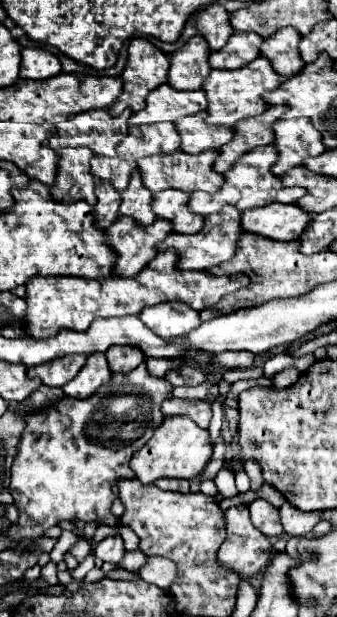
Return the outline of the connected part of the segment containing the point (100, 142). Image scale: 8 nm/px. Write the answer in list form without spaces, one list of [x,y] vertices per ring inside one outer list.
[[[89,110],[85,114],[77,114],[77,118],[59,122],[57,134],[45,140],[45,146],[53,150],[87,146],[99,156],[113,156],[117,142],[121,142],[121,138],[127,134],[127,120],[131,114],[131,110],[125,110],[121,116],[111,116],[107,110]]]

